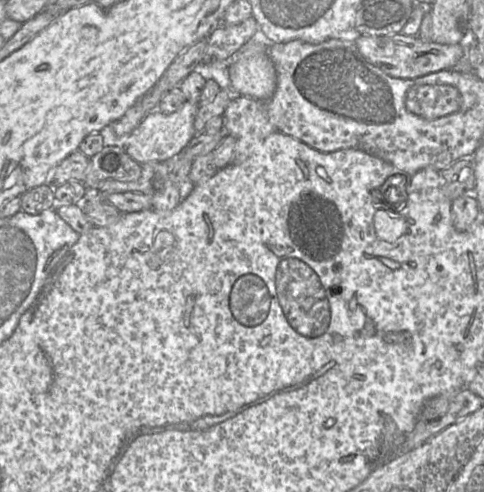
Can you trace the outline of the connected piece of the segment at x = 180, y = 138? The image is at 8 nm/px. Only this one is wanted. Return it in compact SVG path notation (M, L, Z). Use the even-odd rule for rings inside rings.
M185 101L179 110L164 114L154 110L146 114L140 124L124 139L122 148L139 164L151 161L164 161L179 154L196 135L194 120L198 103Z

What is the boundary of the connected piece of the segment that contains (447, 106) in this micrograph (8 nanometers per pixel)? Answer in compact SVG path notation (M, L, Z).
M421 85L412 87L406 95L406 109L425 120L436 120L457 112L461 95L451 85Z

